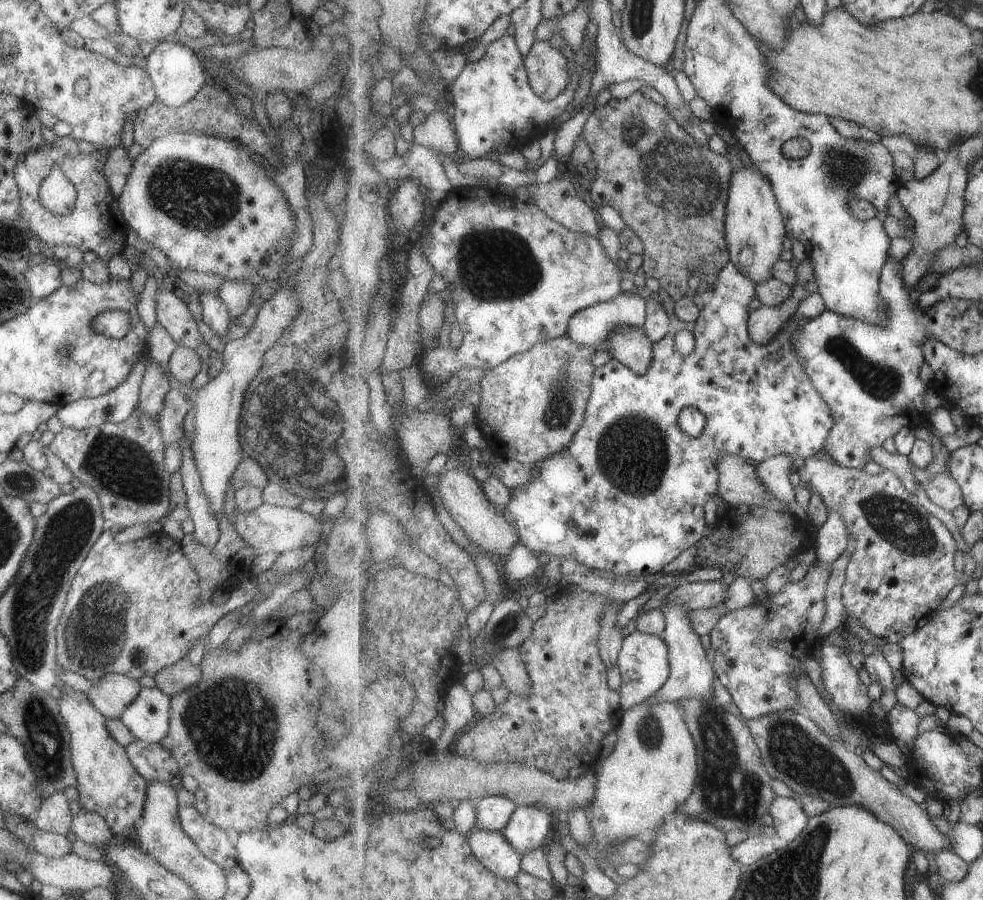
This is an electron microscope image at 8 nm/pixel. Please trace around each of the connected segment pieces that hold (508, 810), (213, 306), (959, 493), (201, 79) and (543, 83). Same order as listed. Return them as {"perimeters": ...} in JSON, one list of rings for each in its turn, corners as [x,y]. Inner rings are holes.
{"perimeters":[[[[494,795],[476,801],[478,820],[475,826],[486,830],[504,830],[519,807],[510,796]]],[[[202,291],[199,294],[202,306],[203,321],[210,326],[222,340],[228,342],[228,326],[230,326],[230,312],[226,303],[216,291]]],[[[916,470],[916,476],[920,478],[920,482],[926,484],[925,490],[935,504],[952,512],[966,505],[964,489],[955,476],[940,472],[938,476],[934,476],[934,484],[930,484],[928,474],[930,477],[930,470]]],[[[171,37],[155,43],[152,52],[147,57],[145,69],[150,74],[157,98],[160,98],[162,104],[172,108],[186,104],[207,82],[200,53],[195,49],[194,44],[181,38]]],[[[537,40],[525,61],[538,96],[551,101],[566,92],[570,84],[568,58],[552,42]]]]}

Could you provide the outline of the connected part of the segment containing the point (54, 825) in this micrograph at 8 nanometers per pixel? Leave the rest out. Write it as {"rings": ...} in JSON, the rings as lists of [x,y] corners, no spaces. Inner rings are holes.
{"rings":[[[58,790],[43,800],[40,810],[31,821],[31,825],[38,830],[50,831],[54,834],[66,836],[72,824],[73,812],[69,807],[65,790]]]}

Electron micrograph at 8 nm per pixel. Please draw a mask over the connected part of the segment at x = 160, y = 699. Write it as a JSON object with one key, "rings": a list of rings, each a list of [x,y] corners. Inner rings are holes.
{"rings":[[[158,686],[144,687],[119,719],[138,741],[160,743],[169,730],[170,705],[171,697]]]}

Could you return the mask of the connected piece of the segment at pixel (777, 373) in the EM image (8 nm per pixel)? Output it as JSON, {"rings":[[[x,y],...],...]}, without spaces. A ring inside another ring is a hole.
{"rings":[[[734,261],[721,272],[716,283],[713,299],[708,305],[703,306],[701,316],[696,322],[696,350],[692,354],[682,354],[676,346],[677,334],[668,333],[666,338],[655,343],[654,362],[648,372],[634,372],[632,368],[613,358],[606,365],[597,368],[594,375],[593,395],[590,397],[589,411],[586,422],[576,435],[571,445],[558,452],[555,456],[550,456],[548,460],[532,466],[534,478],[528,486],[512,489],[512,500],[508,504],[507,510],[515,517],[518,529],[521,530],[522,541],[532,550],[540,553],[549,553],[561,558],[575,558],[579,563],[585,564],[591,569],[604,570],[604,572],[613,572],[618,578],[621,576],[636,575],[639,577],[653,578],[664,573],[664,568],[674,562],[678,556],[682,556],[686,550],[696,546],[706,536],[706,504],[713,500],[716,494],[721,491],[721,469],[718,464],[725,456],[741,456],[749,459],[756,464],[764,463],[768,459],[782,454],[798,454],[804,458],[814,457],[820,454],[820,450],[826,449],[826,440],[829,439],[831,432],[837,427],[838,420],[834,413],[833,405],[824,397],[824,394],[816,388],[813,378],[810,376],[806,366],[802,364],[794,339],[798,330],[804,328],[810,322],[805,317],[792,318],[780,334],[768,344],[760,346],[752,340],[749,330],[749,320],[751,317],[750,304],[757,298],[757,284],[738,268]],[[688,407],[696,407],[702,410],[708,418],[708,428],[702,436],[692,436],[686,432],[681,425],[681,414]]]}

